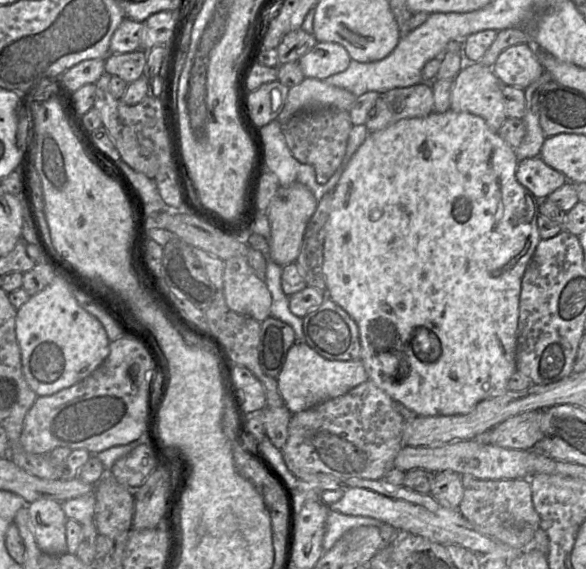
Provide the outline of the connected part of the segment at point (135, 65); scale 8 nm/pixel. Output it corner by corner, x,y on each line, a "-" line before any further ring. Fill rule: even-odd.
136,50
130,53
109,53
105,58
105,73
116,75
128,84
139,79
143,75
146,64
144,50

